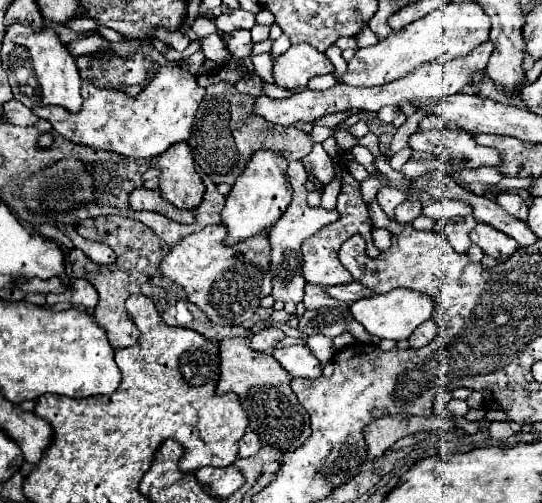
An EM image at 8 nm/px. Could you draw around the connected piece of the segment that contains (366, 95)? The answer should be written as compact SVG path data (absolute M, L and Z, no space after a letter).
M491 42L479 44L479 48L473 48L469 54L453 58L445 64L439 62L427 62L419 68L415 68L413 72L409 72L407 76L381 84L381 86L373 86L373 88L355 88L355 86L345 86L345 84L335 84L329 90L299 90L289 98L283 100L275 100L269 96L257 96L255 100L255 114L265 118L267 122L275 122L275 124L283 124L283 126L295 126L297 120L303 122L313 122L319 116L325 114L333 114L333 112L345 112L347 108L357 108L357 110L373 110L377 112L379 108L387 106L387 104L395 104L401 106L413 98L445 98L451 94L461 92L461 88L471 80L471 72L485 68L487 60L491 54Z

